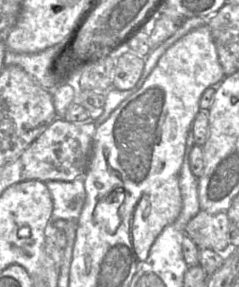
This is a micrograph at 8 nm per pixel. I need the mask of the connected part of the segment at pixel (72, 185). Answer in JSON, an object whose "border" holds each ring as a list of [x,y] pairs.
{"border":[[[78,176],[73,181],[50,180],[45,182],[53,200],[51,221],[76,221],[86,200],[84,176]]]}

